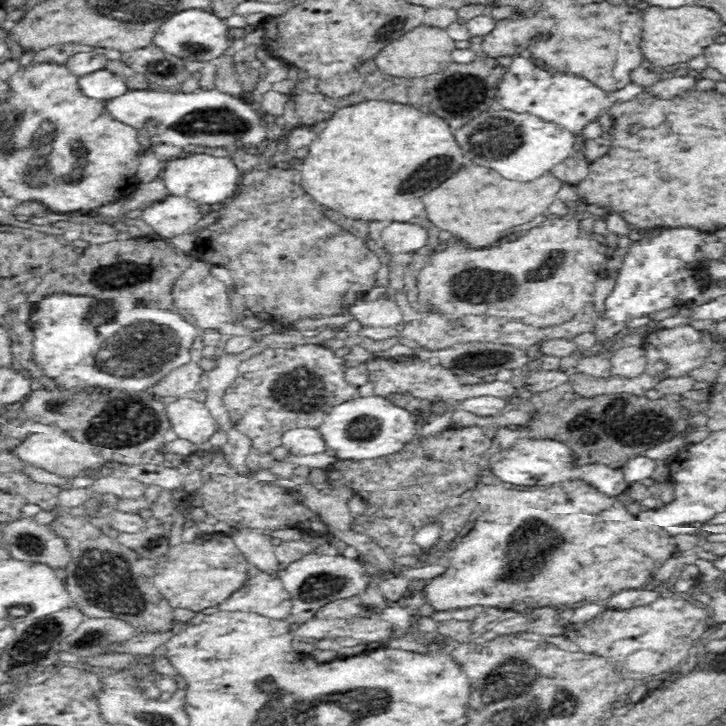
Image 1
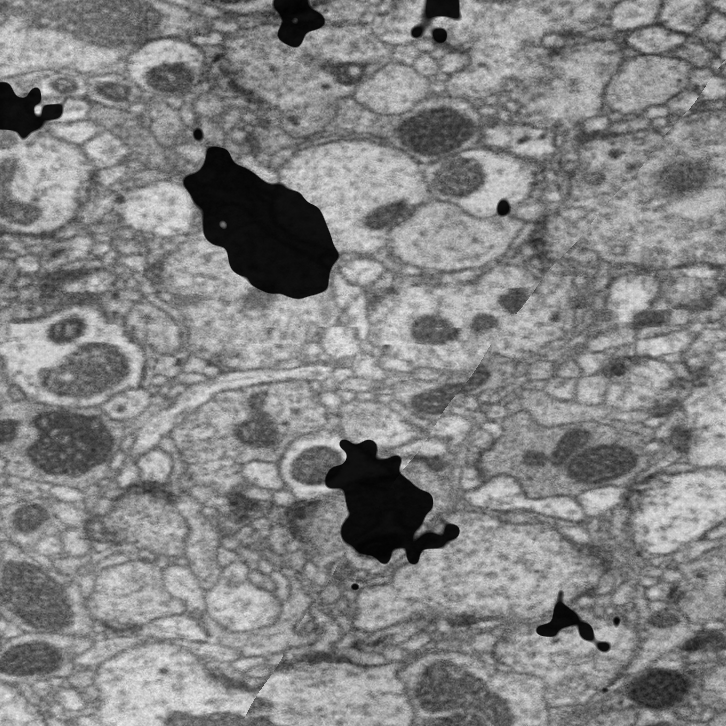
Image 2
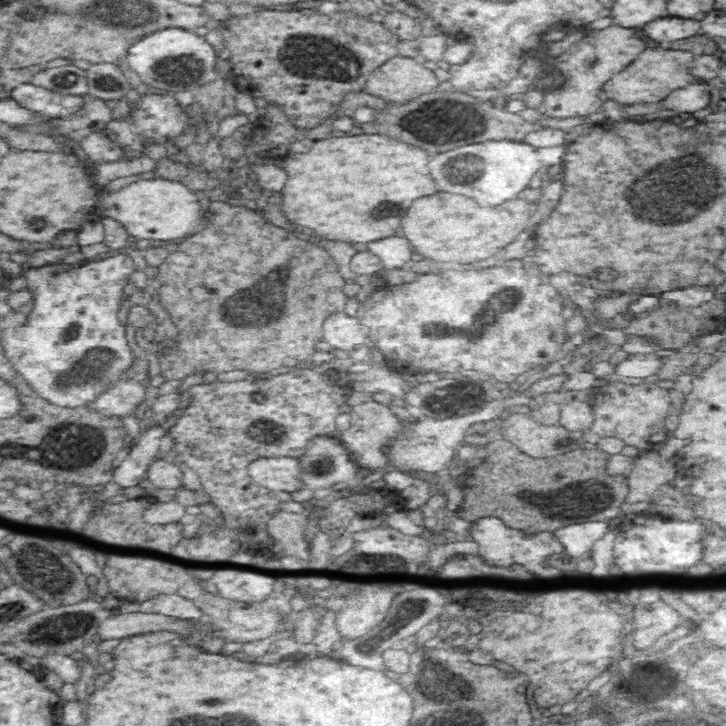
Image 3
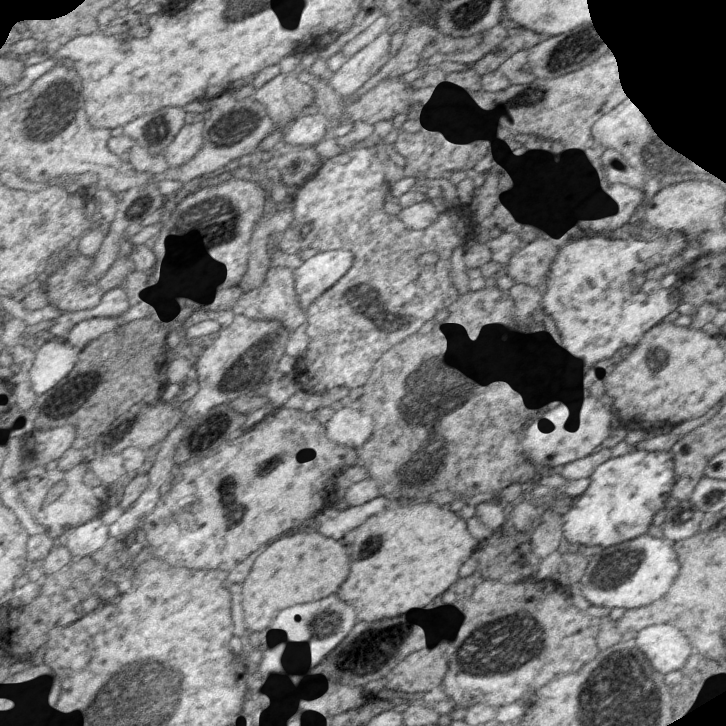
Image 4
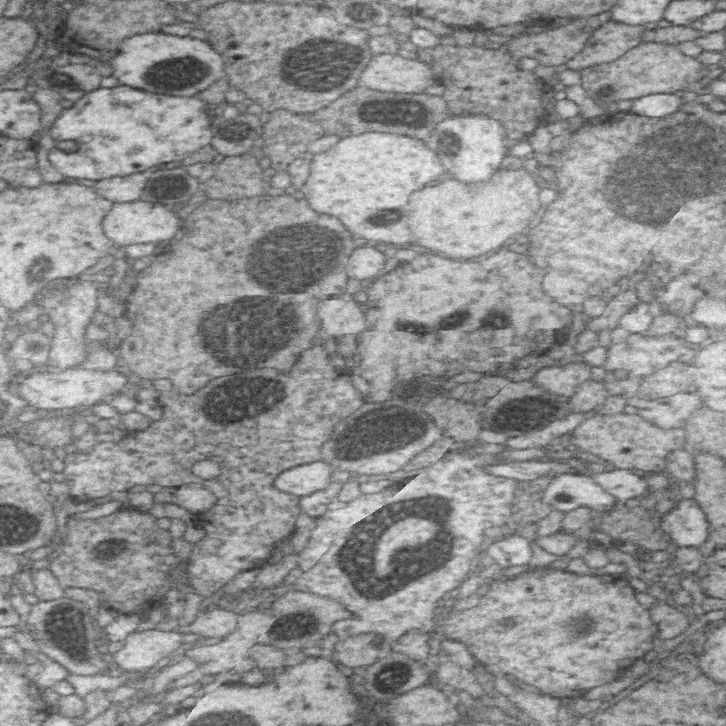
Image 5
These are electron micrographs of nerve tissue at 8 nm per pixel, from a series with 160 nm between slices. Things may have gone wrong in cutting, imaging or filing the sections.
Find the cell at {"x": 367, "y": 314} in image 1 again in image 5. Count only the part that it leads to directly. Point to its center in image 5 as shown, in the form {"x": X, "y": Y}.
{"x": 339, "y": 317}

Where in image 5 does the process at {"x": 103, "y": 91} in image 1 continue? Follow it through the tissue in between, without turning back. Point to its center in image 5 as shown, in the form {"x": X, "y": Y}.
{"x": 17, "y": 114}

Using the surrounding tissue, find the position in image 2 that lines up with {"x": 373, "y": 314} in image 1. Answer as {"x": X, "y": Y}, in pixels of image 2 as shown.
{"x": 332, "y": 350}

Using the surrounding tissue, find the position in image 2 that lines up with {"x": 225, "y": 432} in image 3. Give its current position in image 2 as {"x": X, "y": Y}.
{"x": 219, "y": 435}

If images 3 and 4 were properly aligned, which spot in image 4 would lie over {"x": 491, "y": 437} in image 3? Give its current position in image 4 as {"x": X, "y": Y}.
{"x": 167, "y": 413}

